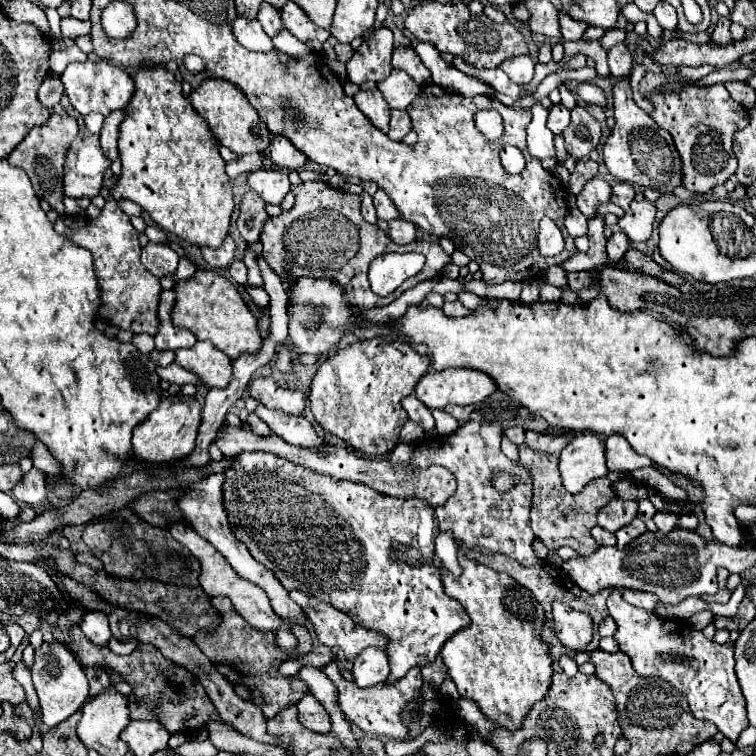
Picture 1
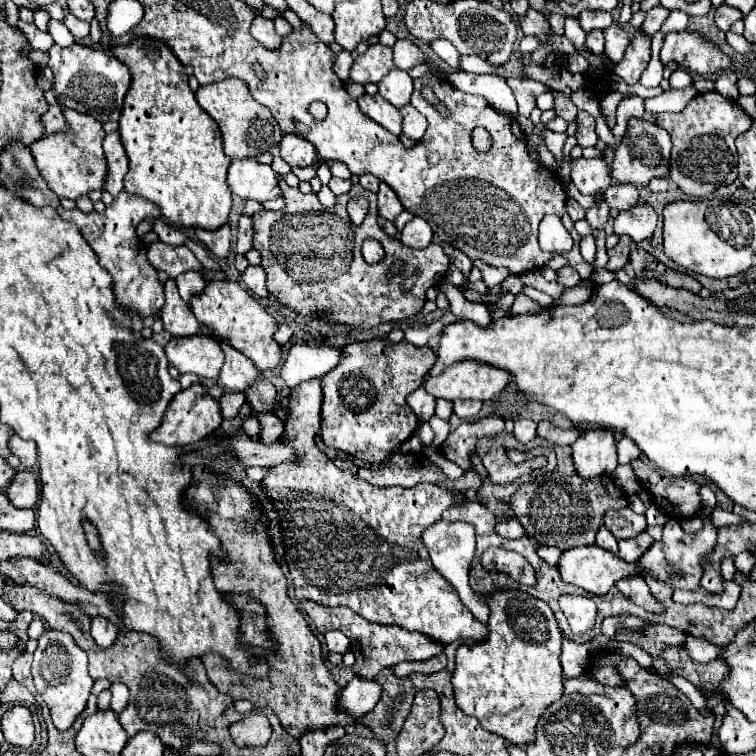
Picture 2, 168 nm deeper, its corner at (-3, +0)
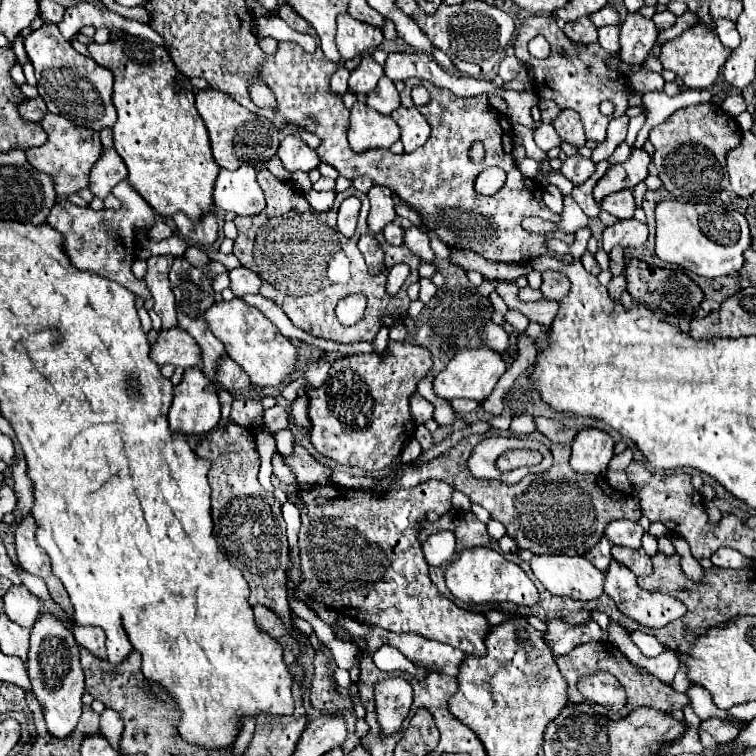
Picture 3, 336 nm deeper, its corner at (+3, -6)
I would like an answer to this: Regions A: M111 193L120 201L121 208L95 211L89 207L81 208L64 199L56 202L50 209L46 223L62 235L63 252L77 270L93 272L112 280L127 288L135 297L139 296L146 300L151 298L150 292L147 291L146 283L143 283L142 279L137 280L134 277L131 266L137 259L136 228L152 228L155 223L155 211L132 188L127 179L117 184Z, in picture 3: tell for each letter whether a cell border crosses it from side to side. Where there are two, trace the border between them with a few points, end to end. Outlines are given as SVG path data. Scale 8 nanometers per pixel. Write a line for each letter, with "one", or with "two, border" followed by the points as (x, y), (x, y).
A: one

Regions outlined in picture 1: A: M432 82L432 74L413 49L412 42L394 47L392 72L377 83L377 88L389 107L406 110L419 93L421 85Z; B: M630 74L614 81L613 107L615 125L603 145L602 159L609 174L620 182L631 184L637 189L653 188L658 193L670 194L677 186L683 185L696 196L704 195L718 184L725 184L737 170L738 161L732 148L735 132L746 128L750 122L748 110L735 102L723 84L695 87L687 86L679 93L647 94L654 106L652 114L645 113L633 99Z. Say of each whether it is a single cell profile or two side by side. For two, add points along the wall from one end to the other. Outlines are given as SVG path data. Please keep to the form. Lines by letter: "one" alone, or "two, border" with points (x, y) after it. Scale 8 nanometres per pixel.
A: two, border (392, 69), (396, 68), (405, 71), (420, 85)
B: two, border (650, 114), (650, 117), (672, 138), (673, 146), (681, 162), (680, 182), (682, 184)

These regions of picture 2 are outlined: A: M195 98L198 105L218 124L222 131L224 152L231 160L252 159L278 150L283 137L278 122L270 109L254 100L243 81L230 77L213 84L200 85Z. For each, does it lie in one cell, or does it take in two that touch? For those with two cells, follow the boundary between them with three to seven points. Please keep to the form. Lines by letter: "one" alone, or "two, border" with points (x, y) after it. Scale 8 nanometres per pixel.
A: one

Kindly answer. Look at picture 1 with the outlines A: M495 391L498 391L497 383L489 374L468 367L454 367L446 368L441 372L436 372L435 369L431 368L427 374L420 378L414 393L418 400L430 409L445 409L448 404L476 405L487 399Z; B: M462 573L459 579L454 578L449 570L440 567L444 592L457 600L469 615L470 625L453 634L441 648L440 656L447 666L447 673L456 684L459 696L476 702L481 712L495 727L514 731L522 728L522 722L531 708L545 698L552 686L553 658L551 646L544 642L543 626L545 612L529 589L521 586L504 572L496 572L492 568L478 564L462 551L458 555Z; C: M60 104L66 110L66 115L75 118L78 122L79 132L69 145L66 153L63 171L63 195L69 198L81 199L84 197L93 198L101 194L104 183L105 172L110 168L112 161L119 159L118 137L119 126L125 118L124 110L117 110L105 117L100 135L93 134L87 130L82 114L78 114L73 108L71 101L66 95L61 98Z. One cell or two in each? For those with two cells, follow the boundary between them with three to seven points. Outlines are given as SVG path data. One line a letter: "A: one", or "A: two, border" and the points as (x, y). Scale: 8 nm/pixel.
A: one
B: one
C: two, border (100, 135), (99, 144), (102, 152), (112, 160)

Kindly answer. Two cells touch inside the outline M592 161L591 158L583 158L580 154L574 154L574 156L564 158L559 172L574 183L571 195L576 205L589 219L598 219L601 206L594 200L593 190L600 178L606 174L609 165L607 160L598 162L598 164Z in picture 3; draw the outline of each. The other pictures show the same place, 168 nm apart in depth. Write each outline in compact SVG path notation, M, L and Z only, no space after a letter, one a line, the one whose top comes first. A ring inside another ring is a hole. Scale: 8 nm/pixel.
M574 154L574 156L564 158L559 172L575 186L579 186L594 172L595 162L592 161L591 158L583 158L580 154Z
M607 160L598 162L598 164L596 163L595 170L590 178L582 182L579 186L574 186L574 189L572 189L572 198L589 219L598 219L601 206L594 200L593 190L596 184L598 184L598 181L600 181L600 178L606 174L608 168L609 165Z

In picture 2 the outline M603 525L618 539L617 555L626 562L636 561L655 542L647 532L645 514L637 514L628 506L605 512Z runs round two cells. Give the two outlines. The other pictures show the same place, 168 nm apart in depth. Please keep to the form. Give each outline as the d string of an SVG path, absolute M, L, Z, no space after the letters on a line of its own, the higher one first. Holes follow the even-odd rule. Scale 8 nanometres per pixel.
M625 506L625 508L605 512L603 525L612 532L613 538L625 540L634 538L647 529L647 520L645 514L637 514Z
M644 529L634 538L618 540L619 552L617 552L617 555L626 562L634 562L644 554L645 550L648 550L653 542L655 540L648 534L647 529Z

